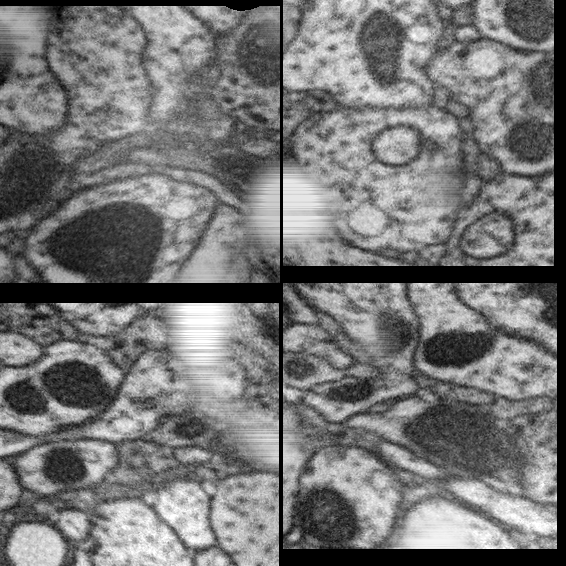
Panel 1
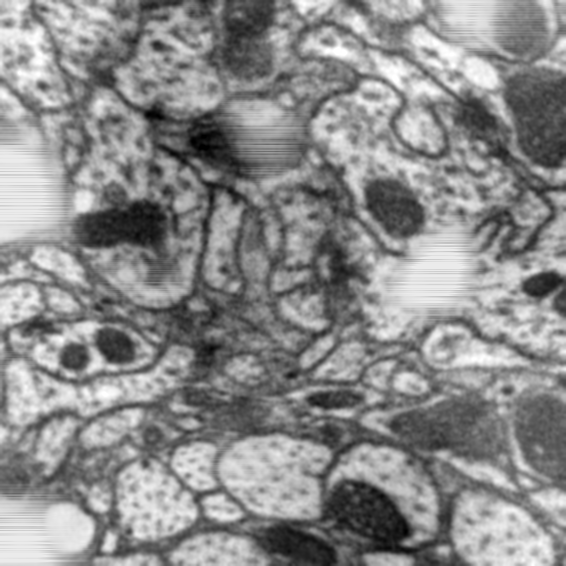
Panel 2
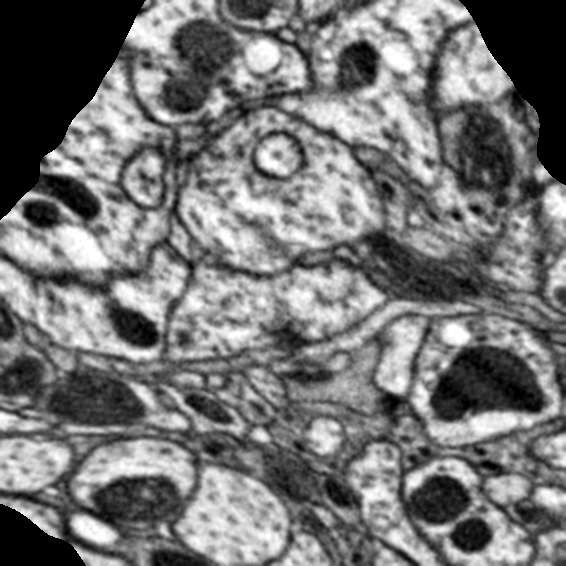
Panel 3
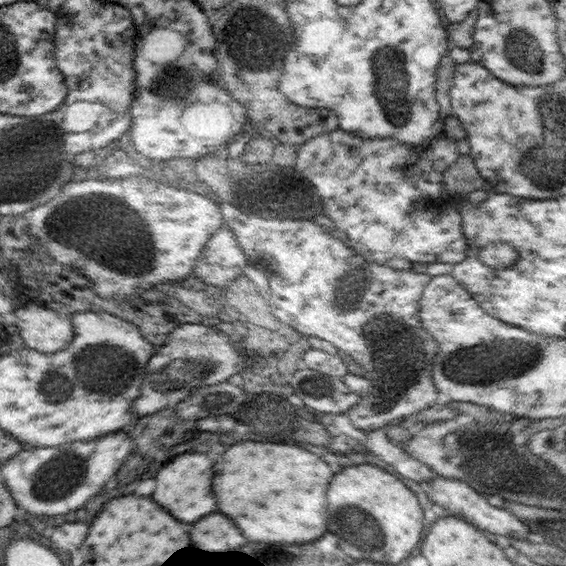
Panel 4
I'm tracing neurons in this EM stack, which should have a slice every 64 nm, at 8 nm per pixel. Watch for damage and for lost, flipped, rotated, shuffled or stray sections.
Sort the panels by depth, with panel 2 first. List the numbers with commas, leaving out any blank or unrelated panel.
2, 3, 1, 4

